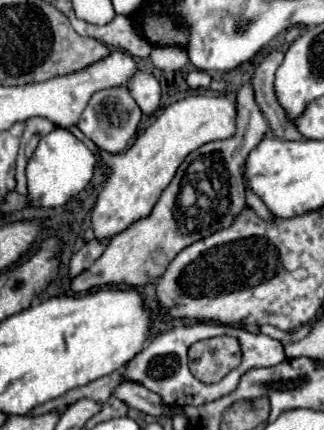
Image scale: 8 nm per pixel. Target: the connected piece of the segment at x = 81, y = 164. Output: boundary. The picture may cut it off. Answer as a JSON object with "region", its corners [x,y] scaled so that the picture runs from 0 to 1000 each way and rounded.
{"region":[[[173,295],[160,309],[123,323],[99,370],[80,388],[86,416],[86,463],[99,463],[99,481],[179,481],[198,477],[216,458],[241,453],[284,416],[296,388],[290,356],[222,314],[216,300]]]}

